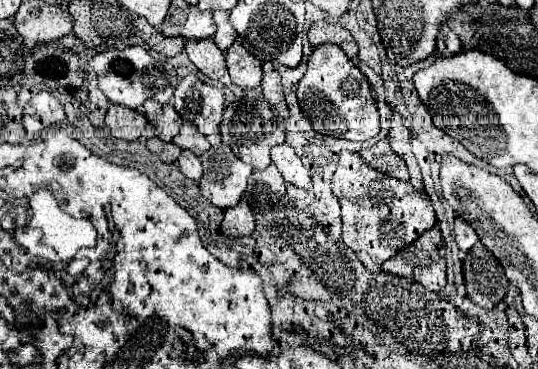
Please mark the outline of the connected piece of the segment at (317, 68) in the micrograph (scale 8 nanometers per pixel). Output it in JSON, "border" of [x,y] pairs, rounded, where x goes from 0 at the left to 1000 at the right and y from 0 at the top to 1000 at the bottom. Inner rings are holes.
{"border":[[[599,122],[580,138],[572,160],[572,192],[558,214],[550,252],[554,252],[558,295],[576,322],[584,355],[613,371],[621,371],[621,355],[617,360],[610,355],[621,350],[621,317],[651,317],[651,306],[658,306],[658,279],[688,279],[688,301],[691,306],[699,301],[695,290],[699,274],[691,263],[684,214],[662,176],[654,176],[651,154],[632,127],[621,122]],[[632,301],[639,301],[639,312],[632,312]]]}

